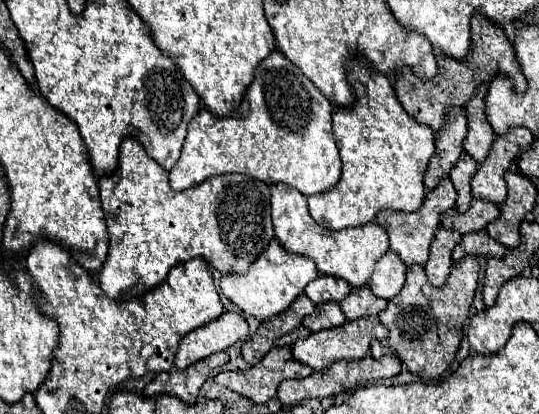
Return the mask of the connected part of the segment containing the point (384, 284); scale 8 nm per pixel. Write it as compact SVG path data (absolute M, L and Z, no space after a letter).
M387 251L375 263L375 271L373 271L371 281L369 281L371 291L377 297L393 299L405 283L405 271L407 271L407 267L399 261L399 255L393 253L393 251Z

